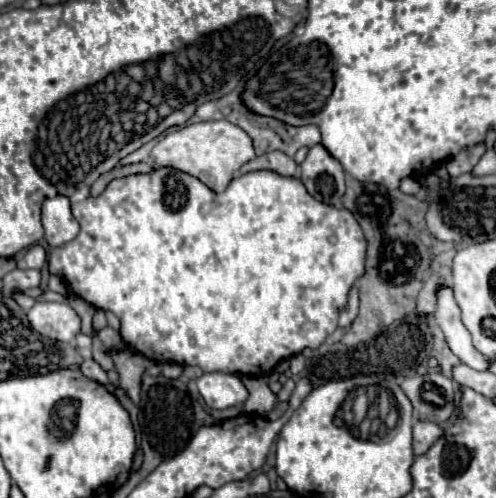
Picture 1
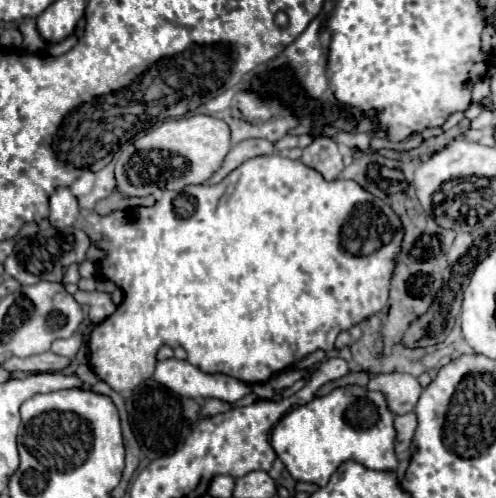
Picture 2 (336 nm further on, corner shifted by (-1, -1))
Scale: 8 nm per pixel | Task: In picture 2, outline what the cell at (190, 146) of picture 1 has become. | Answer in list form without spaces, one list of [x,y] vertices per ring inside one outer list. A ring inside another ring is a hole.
[[[192,115],[168,119],[128,141],[118,151],[114,167],[116,189],[124,197],[146,197],[158,189],[180,189],[184,185],[204,183],[230,151],[230,127],[210,115]]]

